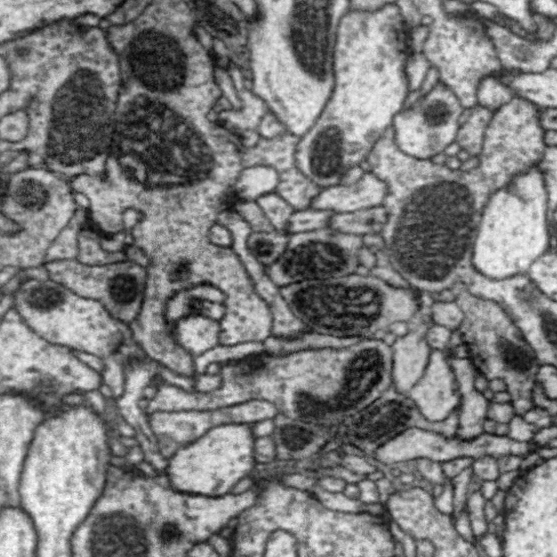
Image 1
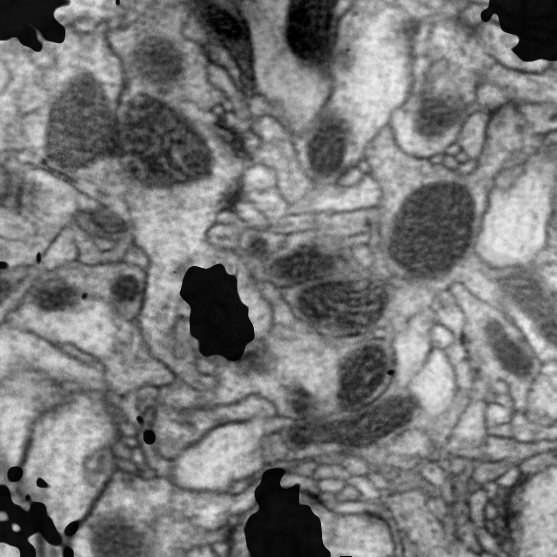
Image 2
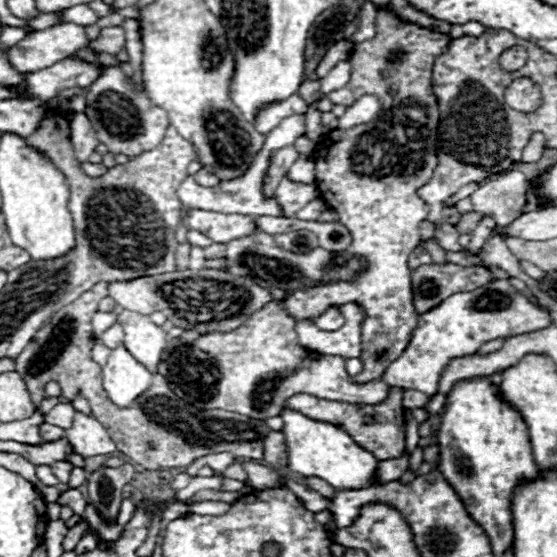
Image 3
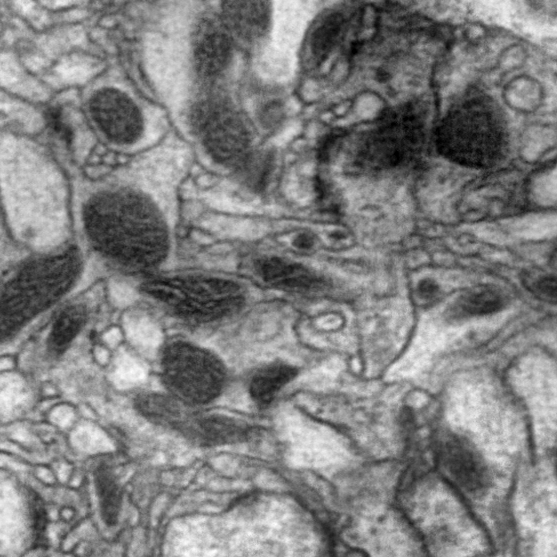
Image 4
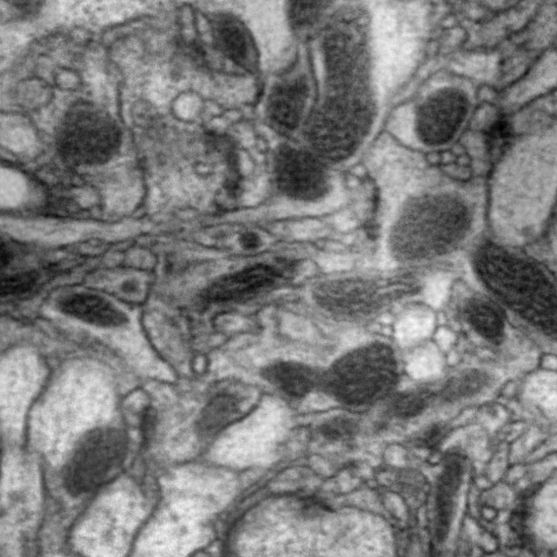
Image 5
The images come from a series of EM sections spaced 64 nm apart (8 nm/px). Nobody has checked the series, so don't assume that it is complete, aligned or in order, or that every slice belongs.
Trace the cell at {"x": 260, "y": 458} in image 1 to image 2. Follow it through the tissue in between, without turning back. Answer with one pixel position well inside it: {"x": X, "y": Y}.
{"x": 273, "y": 451}

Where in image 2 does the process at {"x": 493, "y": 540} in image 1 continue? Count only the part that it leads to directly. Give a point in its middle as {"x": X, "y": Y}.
{"x": 489, "y": 543}

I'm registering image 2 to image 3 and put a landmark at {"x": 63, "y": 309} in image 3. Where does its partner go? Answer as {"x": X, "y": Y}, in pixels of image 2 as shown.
{"x": 493, "y": 309}

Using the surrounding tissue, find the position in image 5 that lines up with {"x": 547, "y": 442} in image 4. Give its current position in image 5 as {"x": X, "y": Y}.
{"x": 9, "y": 442}

